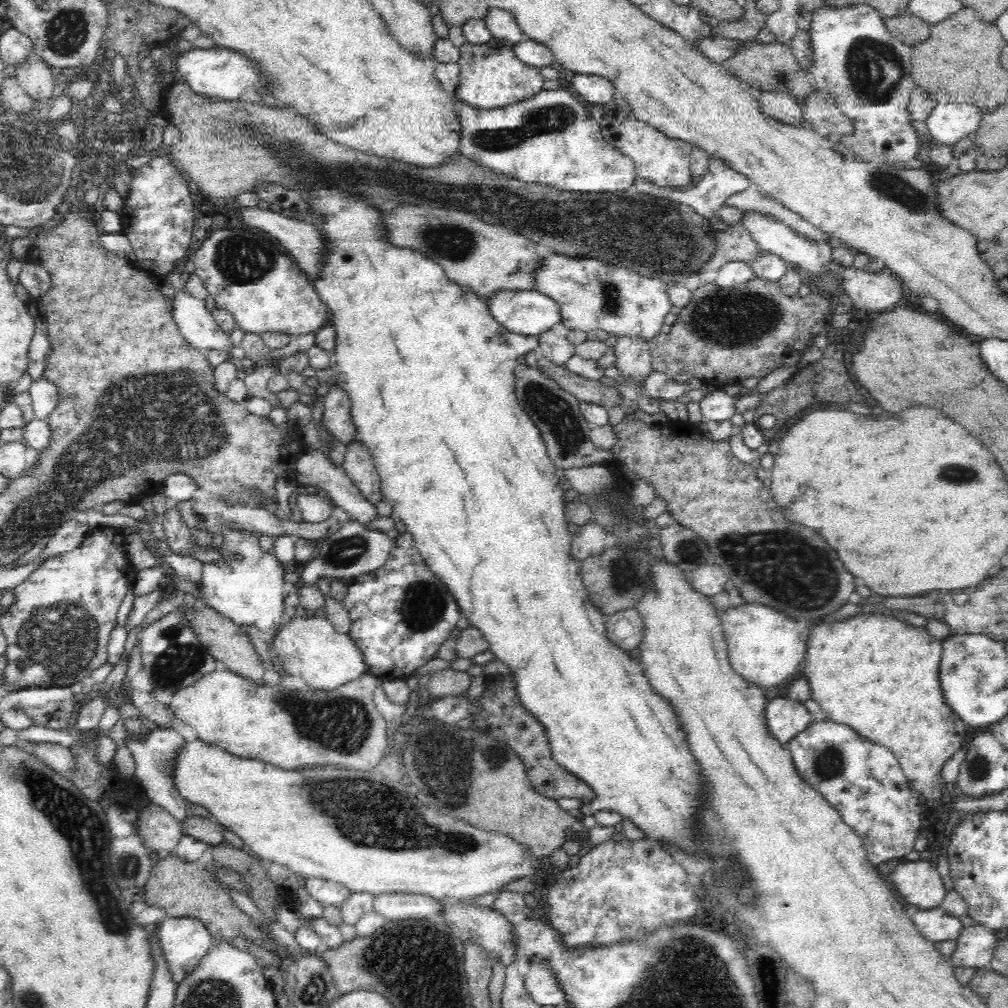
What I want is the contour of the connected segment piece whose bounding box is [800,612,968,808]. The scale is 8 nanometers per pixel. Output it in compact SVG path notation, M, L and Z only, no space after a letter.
M862 612L859 614L860 616L854 616L854 618L850 618L846 622L838 622L838 624L832 624L828 619L823 619L821 622L811 624L811 627L804 632L805 640L807 641L807 651L800 670L804 678L808 679L811 699L818 702L821 712L826 715L825 720L832 720L836 724L846 724L856 734L860 734L862 738L866 738L868 742L874 742L874 744L880 744L880 746L889 748L898 761L900 761L900 766L902 767L903 773L907 776L909 784L919 793L920 797L926 800L926 804L930 808L944 808L946 806L946 800L941 800L940 798L942 796L942 790L944 790L944 786L952 788L946 783L944 776L942 776L944 764L958 752L958 748L962 748L962 744L966 740L968 725L946 703L946 698L944 698L942 688L940 688L940 660L943 652L943 639L937 639L928 634L930 629L922 628L922 630L916 630L913 626L908 626L908 624L898 619L884 618L884 616L878 616L878 614L870 614L870 616L864 616Z

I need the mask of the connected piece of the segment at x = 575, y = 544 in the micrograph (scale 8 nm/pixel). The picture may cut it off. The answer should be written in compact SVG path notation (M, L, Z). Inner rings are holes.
M591 520L588 524L578 527L573 535L571 553L576 561L602 554L606 550L608 534L603 526Z

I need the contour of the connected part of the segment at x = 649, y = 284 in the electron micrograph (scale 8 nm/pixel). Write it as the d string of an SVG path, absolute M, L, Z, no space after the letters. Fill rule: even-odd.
M552 253L550 258L544 257L544 266L536 277L535 290L552 297L560 305L563 332L580 330L587 334L598 328L617 338L640 336L649 341L660 334L664 317L672 307L663 280L640 276L637 272L592 258Z

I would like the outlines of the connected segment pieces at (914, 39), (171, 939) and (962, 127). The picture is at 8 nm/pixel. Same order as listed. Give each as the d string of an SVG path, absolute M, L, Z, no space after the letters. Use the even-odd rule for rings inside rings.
M909 13L894 18L884 18L888 30L908 46L922 44L930 36L930 28L925 20Z
M164 917L164 920L161 920L158 926L156 926L153 938L155 939L155 943L160 946L160 951L162 951L162 957L168 967L169 979L176 985L192 974L201 958L211 950L213 943L211 941L212 936L203 925L203 922L188 917Z
M938 102L926 118L925 125L930 140L953 147L965 136L976 132L983 114L972 104L943 105Z

